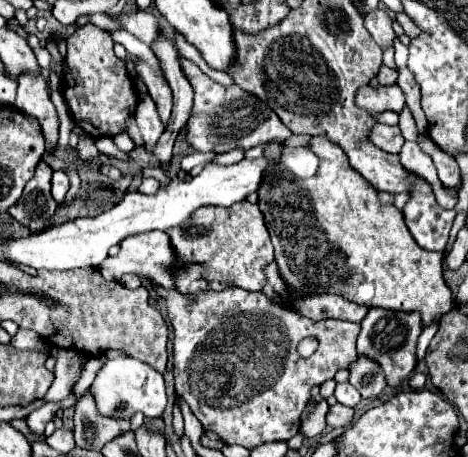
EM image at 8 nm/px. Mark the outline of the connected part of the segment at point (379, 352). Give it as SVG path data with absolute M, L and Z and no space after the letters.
M371 309L369 315L361 321L357 351L359 355L365 355L379 363L389 387L399 387L401 381L411 377L411 373L417 367L417 335L421 335L421 317L417 313Z

